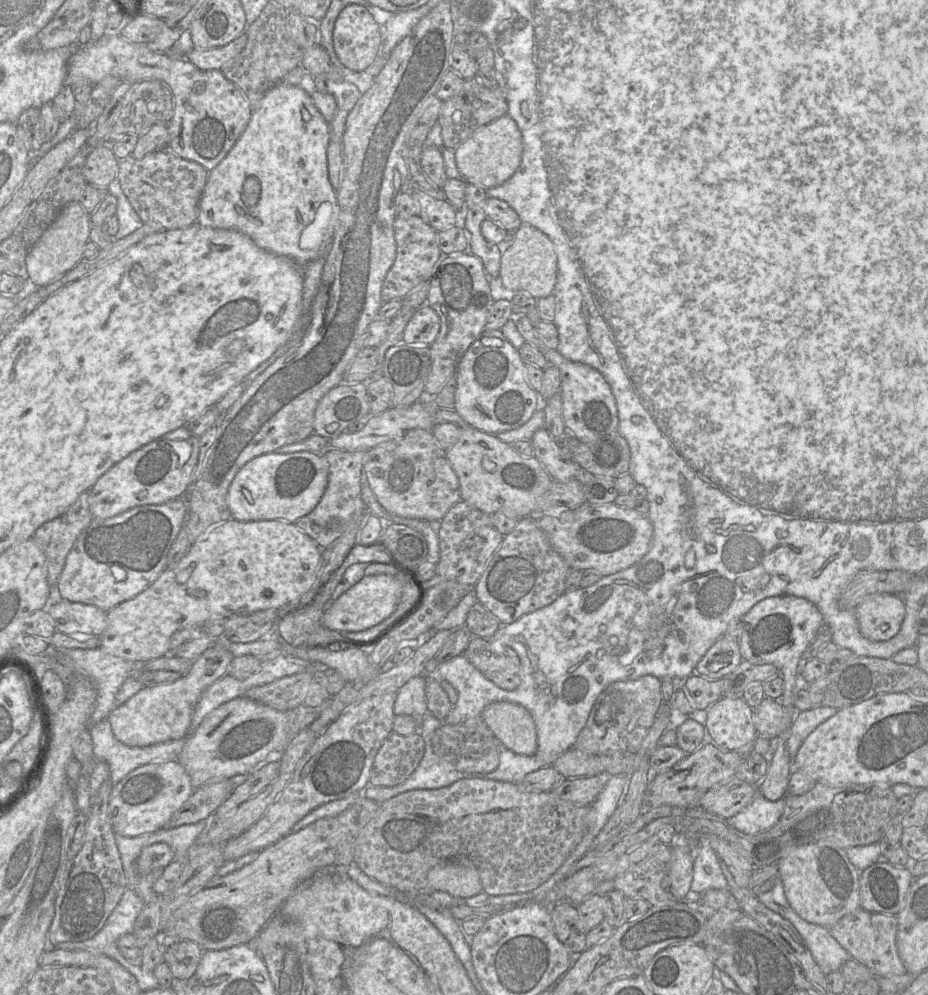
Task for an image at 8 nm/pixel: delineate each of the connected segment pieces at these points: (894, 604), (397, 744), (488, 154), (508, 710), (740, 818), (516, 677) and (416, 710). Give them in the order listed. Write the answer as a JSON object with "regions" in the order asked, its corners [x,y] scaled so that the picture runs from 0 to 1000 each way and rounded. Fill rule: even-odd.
{"regions":[[[[940,597],[921,611],[928,637],[941,644],[955,644],[970,633],[976,618],[975,605],[968,597]]],[[[421,736],[403,762],[398,789],[423,791],[433,787],[447,775],[457,755],[457,744],[452,736],[443,739]]],[[[547,116],[516,128],[508,138],[489,151],[491,167],[497,179],[503,184],[512,185],[523,191],[546,182],[559,168],[563,154],[561,132],[556,123]]],[[[530,706],[519,715],[518,722],[534,743],[546,753],[572,760],[579,754],[574,721],[564,710],[551,706]]],[[[816,797],[797,817],[784,823],[788,830],[805,839],[815,839],[833,831],[845,817],[847,802],[829,805]]],[[[509,639],[498,658],[538,691],[552,694],[561,686],[557,656],[537,644]]],[[[456,677],[441,682],[427,695],[425,707],[426,719],[443,719],[449,724],[452,731],[461,716],[458,694],[460,679],[461,677]]]]}

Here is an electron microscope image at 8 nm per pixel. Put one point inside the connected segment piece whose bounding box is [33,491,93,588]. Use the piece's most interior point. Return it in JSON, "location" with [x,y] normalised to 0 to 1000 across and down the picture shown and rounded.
{"location":[60,540]}

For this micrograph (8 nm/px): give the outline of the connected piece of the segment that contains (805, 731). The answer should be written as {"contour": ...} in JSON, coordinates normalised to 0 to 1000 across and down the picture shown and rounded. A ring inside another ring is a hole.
{"contour":[[[883,711],[858,717],[847,746],[847,754],[853,765],[870,740],[902,715],[898,711]]]}

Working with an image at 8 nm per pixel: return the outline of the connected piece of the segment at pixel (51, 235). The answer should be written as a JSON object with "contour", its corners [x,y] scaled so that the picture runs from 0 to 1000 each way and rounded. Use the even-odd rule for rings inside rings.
{"contour":[[[85,202],[70,206],[28,257],[32,287],[43,289],[53,285],[75,272],[89,260],[91,247],[96,242],[97,229],[97,216],[91,211]]]}

